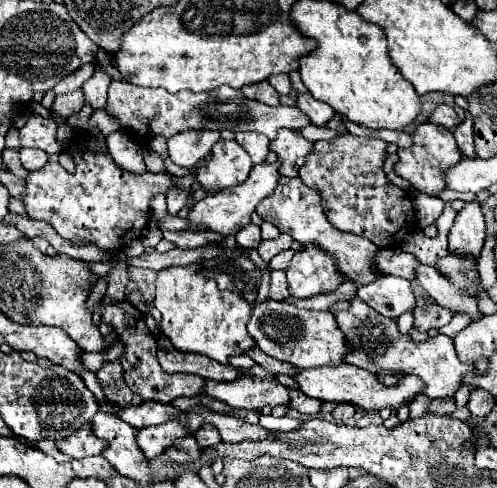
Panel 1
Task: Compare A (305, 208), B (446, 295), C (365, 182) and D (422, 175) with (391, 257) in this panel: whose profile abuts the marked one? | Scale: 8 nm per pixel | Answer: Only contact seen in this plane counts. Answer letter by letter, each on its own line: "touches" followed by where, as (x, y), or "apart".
A: touches (372, 262)
B: touches (415, 269)
C: touches (388, 246)
D: apart

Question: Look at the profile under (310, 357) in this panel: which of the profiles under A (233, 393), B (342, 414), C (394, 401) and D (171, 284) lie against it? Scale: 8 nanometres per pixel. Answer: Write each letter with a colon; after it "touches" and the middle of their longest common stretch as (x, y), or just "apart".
A: apart
B: apart
C: touches (320, 366)
D: touches (247, 329)

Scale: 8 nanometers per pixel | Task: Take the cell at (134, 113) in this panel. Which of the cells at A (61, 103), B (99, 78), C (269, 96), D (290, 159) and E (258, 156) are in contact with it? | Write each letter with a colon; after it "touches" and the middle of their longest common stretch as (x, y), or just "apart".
A: apart
B: touches (106, 94)
C: touches (257, 100)
D: touches (281, 129)
E: touches (256, 131)

